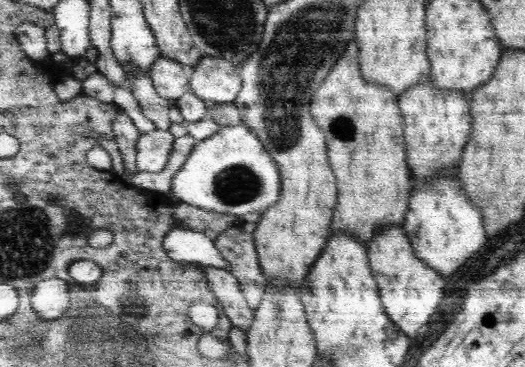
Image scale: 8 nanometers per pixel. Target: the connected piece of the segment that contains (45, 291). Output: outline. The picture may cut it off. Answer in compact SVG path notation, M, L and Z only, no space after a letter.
M49 278L35 285L31 293L31 309L43 320L57 320L70 308L69 283L60 278Z

